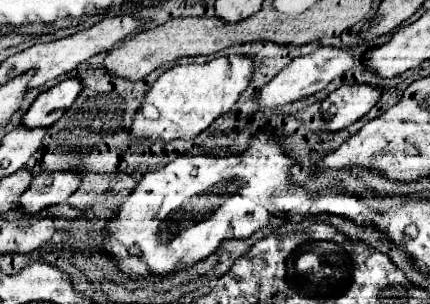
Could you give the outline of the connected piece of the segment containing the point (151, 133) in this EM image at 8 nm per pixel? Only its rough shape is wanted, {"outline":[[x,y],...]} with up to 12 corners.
{"outline":[[250,57],[176,65],[148,89],[132,143],[194,139],[228,113]]}

